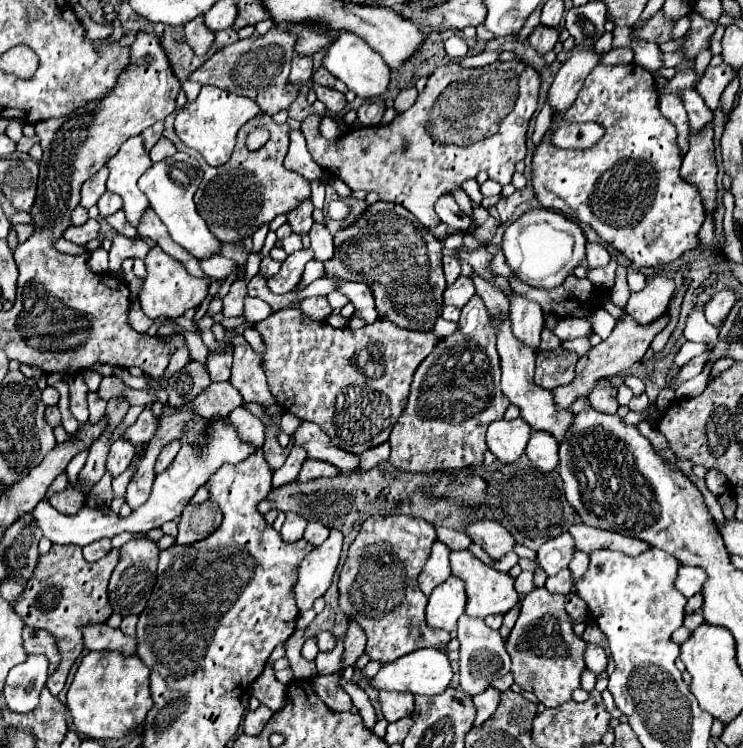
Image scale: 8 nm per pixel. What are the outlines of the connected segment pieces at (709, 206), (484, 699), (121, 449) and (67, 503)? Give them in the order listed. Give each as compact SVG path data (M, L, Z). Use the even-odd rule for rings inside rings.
M707 125L699 137L691 137L691 149L681 165L681 179L687 179L687 183L693 183L699 189L707 217L715 211L715 177L717 163L713 155L713 127Z
M489 687L481 695L475 695L473 703L475 703L475 709L477 709L477 717L475 717L473 725L481 725L481 723L485 723L495 713L495 709L499 705L499 691Z
M117 439L110 446L109 455L107 455L107 473L111 477L121 475L129 467L133 455L135 455L135 447L125 439Z
M65 489L65 491L59 491L59 493L51 495L49 503L57 511L61 511L61 513L75 515L83 507L83 499L85 499L85 495L81 491L69 491L69 489Z

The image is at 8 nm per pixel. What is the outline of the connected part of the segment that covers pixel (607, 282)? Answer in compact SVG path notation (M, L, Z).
M611 259L609 265L605 267L599 267L599 269L591 269L591 281L595 281L599 287L605 287L605 289L611 289L613 283L615 283L615 269L617 269L617 261Z

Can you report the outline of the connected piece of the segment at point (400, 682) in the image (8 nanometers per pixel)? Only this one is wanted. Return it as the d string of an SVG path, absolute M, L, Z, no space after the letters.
M417 649L409 655L403 655L401 659L395 659L393 663L385 663L375 677L369 679L369 685L379 691L409 691L413 695L439 695L445 691L451 683L453 669L443 651L435 649Z

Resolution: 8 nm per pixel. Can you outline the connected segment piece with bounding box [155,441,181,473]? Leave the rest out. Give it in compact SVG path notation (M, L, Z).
M173 441L173 443L169 443L169 445L165 445L165 447L163 447L163 451L159 453L157 463L155 463L155 473L161 473L161 471L165 471L165 469L171 465L171 461L175 459L175 455L177 455L179 447L181 447L181 443L179 443L179 441Z

